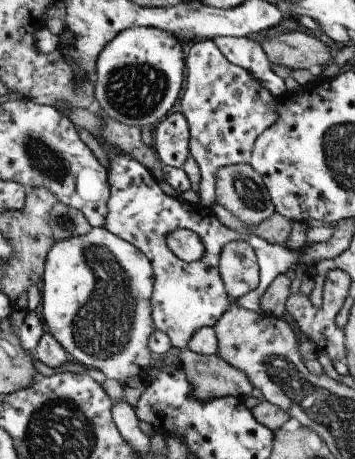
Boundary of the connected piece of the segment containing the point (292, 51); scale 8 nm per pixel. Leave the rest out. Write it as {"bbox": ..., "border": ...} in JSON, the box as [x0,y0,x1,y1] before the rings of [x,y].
{"bbox":[260,31,333,71],"border":[[[292,31],[260,42],[271,65],[283,65],[290,69],[321,71],[333,62],[331,51],[318,34]]]}

